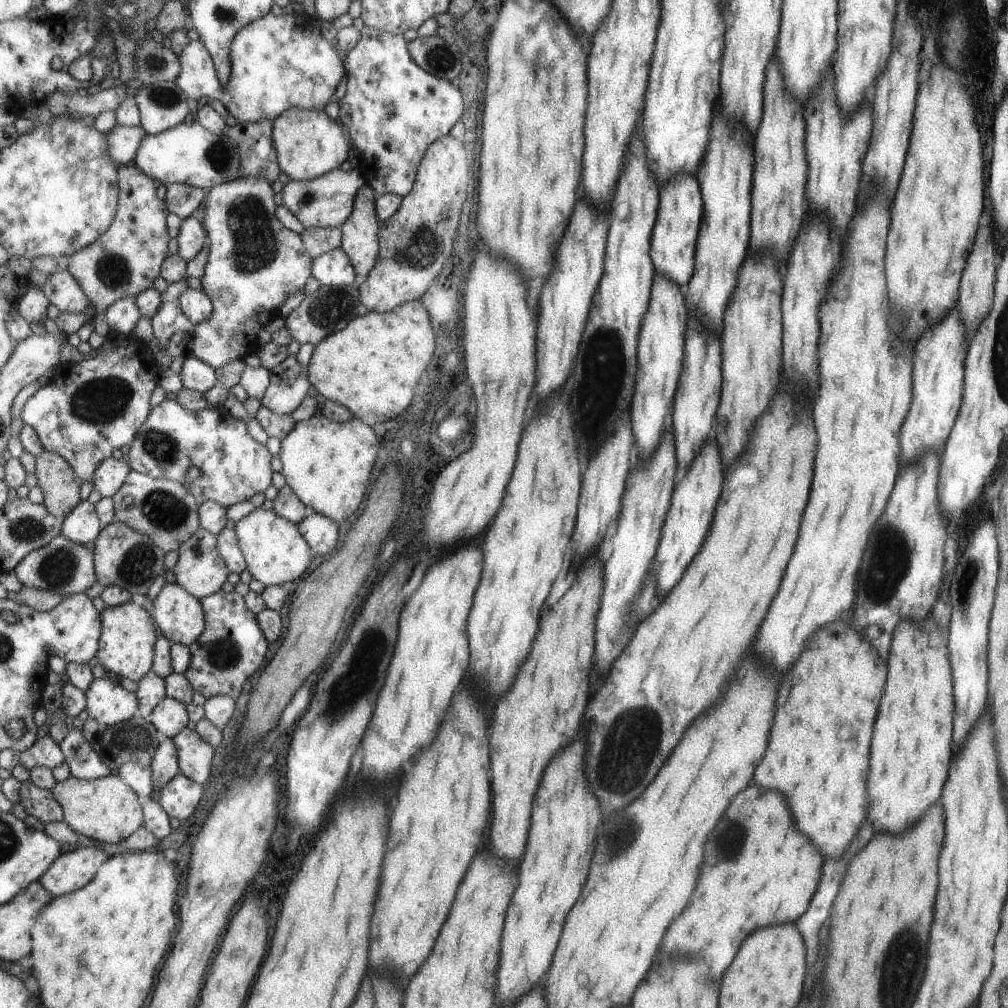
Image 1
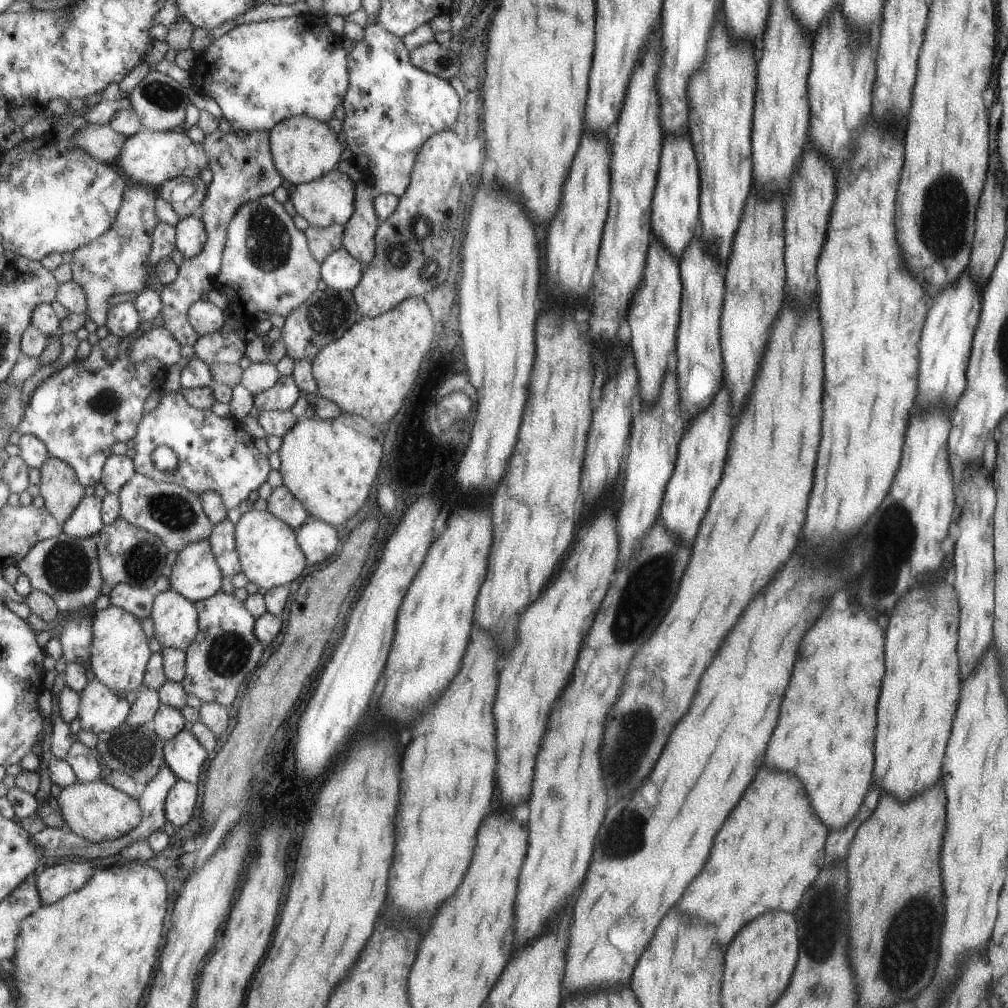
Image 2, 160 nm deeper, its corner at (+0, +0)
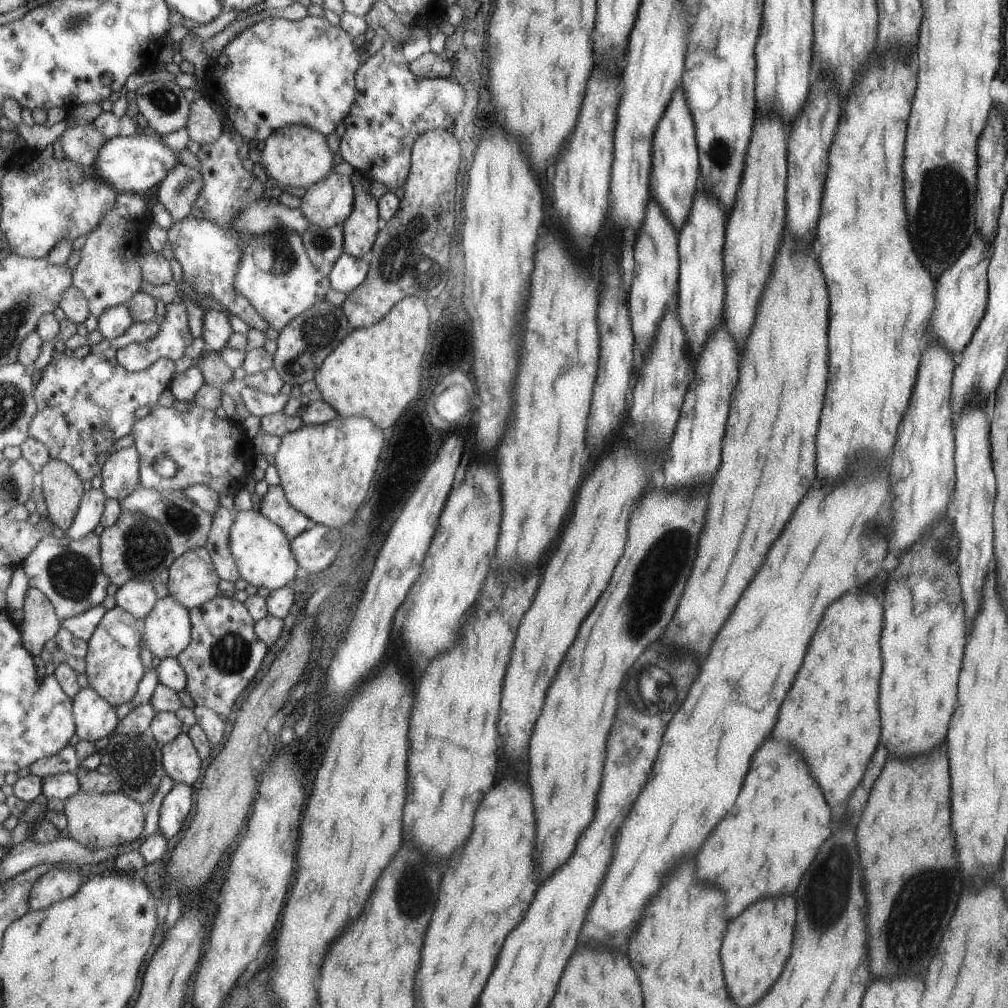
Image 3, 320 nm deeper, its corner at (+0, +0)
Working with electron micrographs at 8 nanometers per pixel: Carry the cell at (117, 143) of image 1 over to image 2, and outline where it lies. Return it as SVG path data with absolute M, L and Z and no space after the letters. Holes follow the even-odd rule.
M89 123L86 127L75 132L74 139L93 158L115 165L116 160L120 160L120 154L127 137L124 134L119 134L109 124Z

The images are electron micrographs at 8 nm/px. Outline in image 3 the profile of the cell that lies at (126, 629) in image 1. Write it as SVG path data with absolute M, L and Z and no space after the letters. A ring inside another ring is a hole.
M116 605L104 614L89 642L89 654L86 660L86 674L89 687L95 688L113 706L118 707L125 702L133 701L138 694L140 683L146 674L141 662L143 632L137 624L137 618L131 612Z

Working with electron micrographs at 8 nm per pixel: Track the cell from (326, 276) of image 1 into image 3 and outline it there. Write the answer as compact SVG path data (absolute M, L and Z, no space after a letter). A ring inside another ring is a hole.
M344 252L334 263L333 269L326 277L330 280L331 288L347 294L362 285L368 272L368 262L361 260L361 258L354 258Z

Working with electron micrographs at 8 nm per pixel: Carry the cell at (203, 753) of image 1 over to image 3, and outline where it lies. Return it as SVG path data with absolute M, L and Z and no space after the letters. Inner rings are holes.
M181 734L174 742L162 748L166 772L177 783L195 784L201 776L201 756L193 743L193 738Z

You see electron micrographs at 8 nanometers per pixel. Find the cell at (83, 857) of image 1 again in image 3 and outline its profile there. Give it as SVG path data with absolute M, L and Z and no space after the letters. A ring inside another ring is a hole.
M52 869L47 872L31 890L31 910L49 908L55 902L62 902L81 890L83 876L78 870Z

